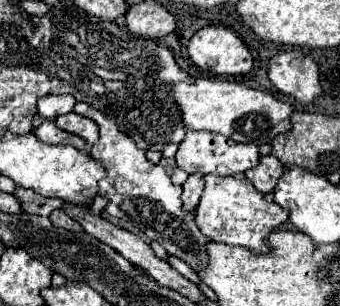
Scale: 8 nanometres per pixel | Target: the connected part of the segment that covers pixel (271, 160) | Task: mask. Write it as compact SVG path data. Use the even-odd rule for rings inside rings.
M260 155L260 163L254 169L246 171L244 175L248 181L254 183L254 187L260 193L266 195L274 191L274 185L282 173L284 173L284 165L274 155Z

